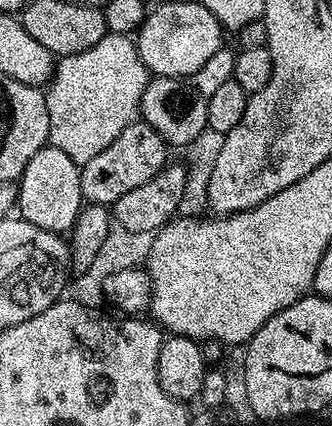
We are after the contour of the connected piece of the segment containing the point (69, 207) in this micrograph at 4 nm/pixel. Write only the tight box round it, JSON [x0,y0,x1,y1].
[18,144,85,234]

